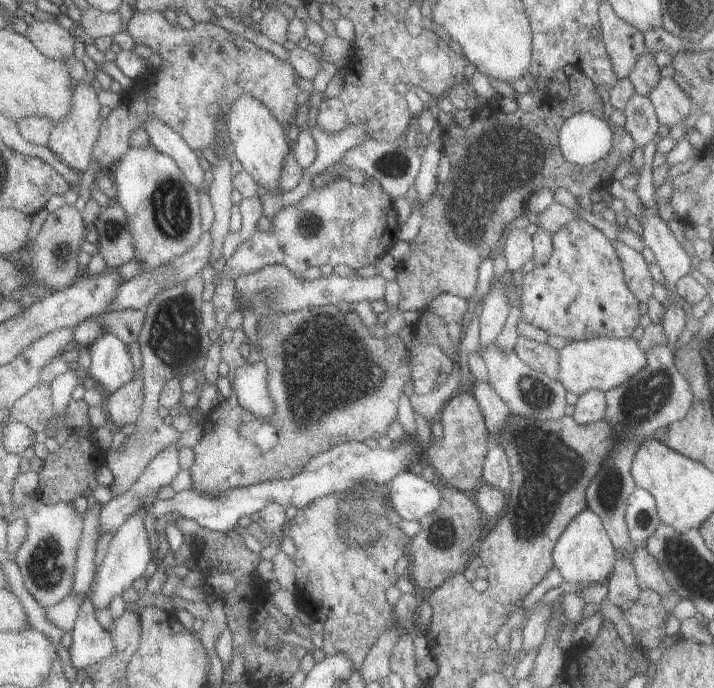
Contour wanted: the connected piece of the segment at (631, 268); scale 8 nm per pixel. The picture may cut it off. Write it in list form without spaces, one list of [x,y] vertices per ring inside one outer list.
[[[623,238],[612,239],[610,244],[619,260],[625,285],[639,303],[645,303],[652,296],[653,280],[642,255],[626,245]]]

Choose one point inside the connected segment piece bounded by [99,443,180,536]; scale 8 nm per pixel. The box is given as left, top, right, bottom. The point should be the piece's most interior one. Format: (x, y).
(160, 471)

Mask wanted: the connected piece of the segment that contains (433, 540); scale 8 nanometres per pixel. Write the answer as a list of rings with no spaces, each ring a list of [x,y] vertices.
[[[439,486],[440,504],[418,520],[421,529],[408,540],[406,555],[409,559],[407,576],[419,590],[433,590],[455,572],[465,571],[472,556],[471,546],[484,533],[479,524],[481,514],[474,506],[471,496],[449,486]]]

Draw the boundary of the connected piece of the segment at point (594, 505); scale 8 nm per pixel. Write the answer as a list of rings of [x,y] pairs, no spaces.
[[[654,345],[644,352],[646,366],[641,368],[629,381],[603,392],[605,411],[602,417],[612,425],[615,439],[608,456],[601,462],[597,473],[587,484],[584,500],[586,508],[591,510],[601,522],[610,544],[617,557],[625,556],[630,560],[634,550],[629,543],[624,524],[624,507],[627,496],[636,488],[629,475],[630,461],[635,450],[657,431],[671,422],[685,416],[692,400],[692,391],[683,371],[674,365],[671,346]]]

